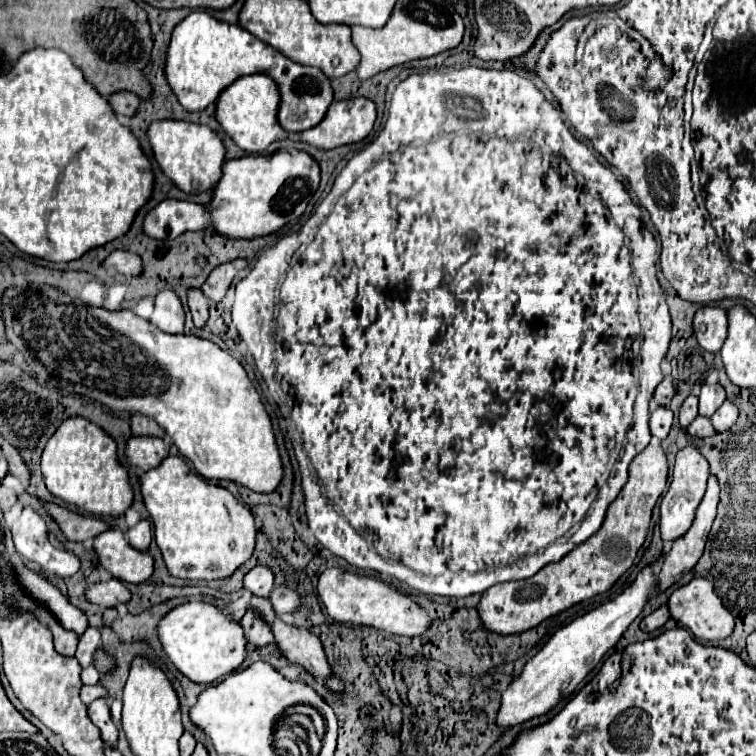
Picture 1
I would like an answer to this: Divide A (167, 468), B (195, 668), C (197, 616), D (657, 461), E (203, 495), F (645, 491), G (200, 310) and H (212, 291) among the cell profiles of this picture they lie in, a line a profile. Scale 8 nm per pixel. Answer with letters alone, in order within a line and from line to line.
A E
B C
D F
G
H

